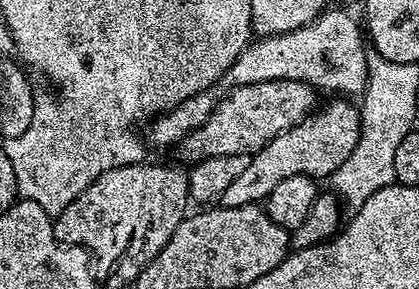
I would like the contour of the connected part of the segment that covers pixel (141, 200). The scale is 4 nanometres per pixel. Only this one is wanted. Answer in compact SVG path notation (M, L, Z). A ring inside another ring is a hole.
M127 163L124 167L123 164L116 165L101 173L101 177L97 177L85 193L73 197L73 201L69 201L69 205L54 216L56 237L68 247L84 247L91 252L98 266L100 263L103 267L111 267L122 261L123 254L139 259L140 264L148 263L157 257L169 237L173 237L177 225L181 225L189 211L189 175L182 166L179 167Z

